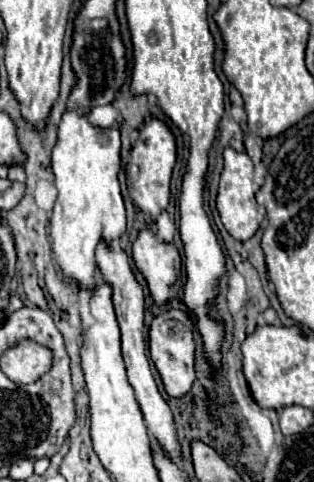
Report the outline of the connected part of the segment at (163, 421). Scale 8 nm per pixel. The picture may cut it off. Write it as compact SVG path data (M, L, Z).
M105 242L99 244L97 248L97 268L101 272L101 280L105 280L111 290L113 290L113 306L115 306L115 314L117 314L117 322L121 328L121 348L123 348L123 360L127 366L127 376L129 376L129 384L135 390L135 398L139 402L139 408L143 412L147 430L151 432L149 436L153 440L157 440L157 444L163 448L163 452L171 458L171 460L181 460L181 446L177 440L177 428L175 428L175 420L173 414L167 406L167 402L161 398L157 384L153 380L147 356L145 356L145 336L143 336L143 290L139 286L139 282L135 280L131 266L127 262L127 254L125 252L115 252L113 248L109 248Z

